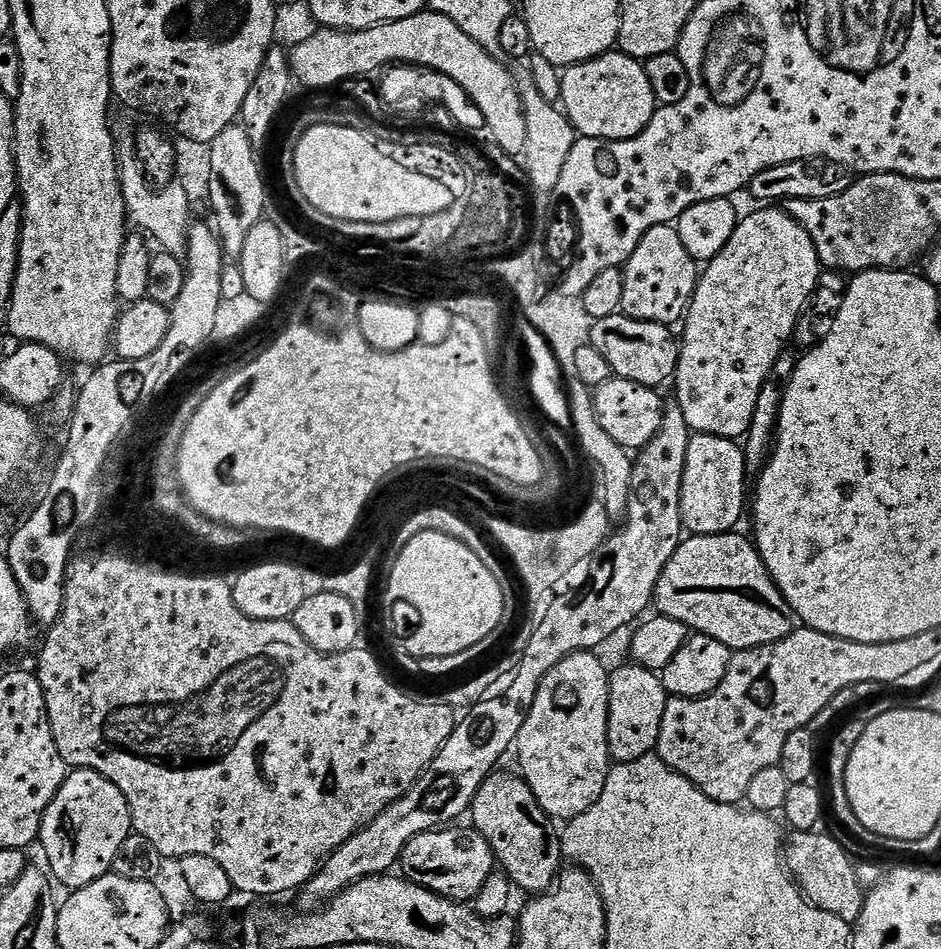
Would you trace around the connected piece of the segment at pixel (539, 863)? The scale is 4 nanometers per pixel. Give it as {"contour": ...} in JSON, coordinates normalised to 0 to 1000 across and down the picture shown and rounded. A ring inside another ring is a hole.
{"contour":[[[535,811],[524,813],[505,838],[499,852],[501,860],[502,870],[521,887],[528,907],[549,937],[555,936],[561,940],[560,942],[576,942],[588,935],[599,910],[594,876],[587,862],[576,854],[576,849],[573,849],[571,841],[561,826],[557,824],[556,819],[547,815],[540,816]]]}

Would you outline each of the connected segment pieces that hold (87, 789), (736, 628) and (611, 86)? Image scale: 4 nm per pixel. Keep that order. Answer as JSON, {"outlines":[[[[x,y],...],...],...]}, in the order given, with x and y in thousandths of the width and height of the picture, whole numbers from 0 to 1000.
{"outlines":[[[[83,809],[73,812],[62,837],[48,854],[40,889],[47,893],[54,922],[61,928],[64,926],[72,938],[80,938],[96,934],[96,929],[116,922],[130,887],[134,887],[141,877],[138,849],[130,832],[125,832],[117,820],[100,811]]],[[[779,558],[753,565],[732,564],[724,568],[721,580],[716,580],[712,592],[708,592],[708,601],[704,601],[704,609],[699,609],[695,641],[700,648],[725,655],[736,667],[759,672],[782,687],[792,687],[795,683],[814,681],[835,672],[846,665],[848,650],[820,612],[802,572],[784,562]]],[[[651,53],[617,67],[607,67],[605,72],[598,73],[596,80],[599,81],[595,84],[594,109],[599,121],[617,144],[626,143],[632,148],[668,148],[687,137],[687,133],[695,124],[699,111],[695,95],[691,92],[691,82],[687,82],[683,66],[664,55]]]]}

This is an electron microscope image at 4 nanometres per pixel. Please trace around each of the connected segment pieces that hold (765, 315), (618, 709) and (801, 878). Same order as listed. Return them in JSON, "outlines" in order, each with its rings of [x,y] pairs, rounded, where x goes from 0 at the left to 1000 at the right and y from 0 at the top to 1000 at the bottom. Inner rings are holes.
{"outlines":[[[[812,217],[809,223],[799,223],[783,235],[772,259],[757,274],[751,275],[740,296],[740,308],[731,320],[725,338],[727,354],[722,355],[723,376],[718,387],[717,423],[723,427],[732,452],[740,457],[770,459],[782,464],[795,458],[801,440],[807,413],[820,387],[835,371],[833,361],[843,357],[843,350],[874,290],[874,279],[865,263],[861,247],[836,222],[825,217]]],[[[663,699],[646,713],[646,795],[654,804],[674,803],[697,792],[704,757],[711,740],[705,715],[692,704]]],[[[876,875],[843,876],[841,880],[832,890],[833,908],[854,945],[867,957],[891,963],[891,967],[909,975],[916,963],[920,937],[912,929],[910,910],[901,903],[900,896]]]]}

